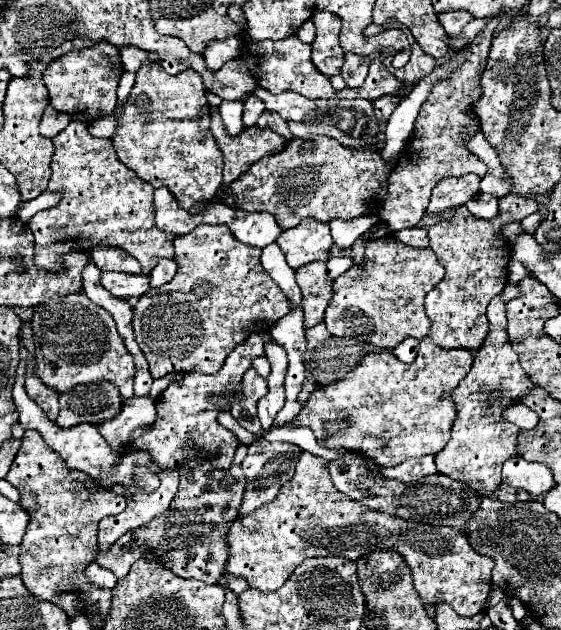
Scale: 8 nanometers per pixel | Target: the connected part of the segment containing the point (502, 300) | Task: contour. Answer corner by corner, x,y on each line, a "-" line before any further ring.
508,283
504,287
504,293
500,293
500,297
494,297
490,301
486,313
490,321
490,331
482,347
474,355
470,373
452,391
452,399
456,405
452,439
440,453
436,453
438,473
466,483
480,497
498,489
498,485
502,483
500,471
504,461
520,455
520,451
516,449
520,427
516,427
510,421
504,421
502,411
516,405
534,387
532,381
526,377
524,369
520,367
520,361
512,351
506,333
506,303
516,297
520,297
520,287

